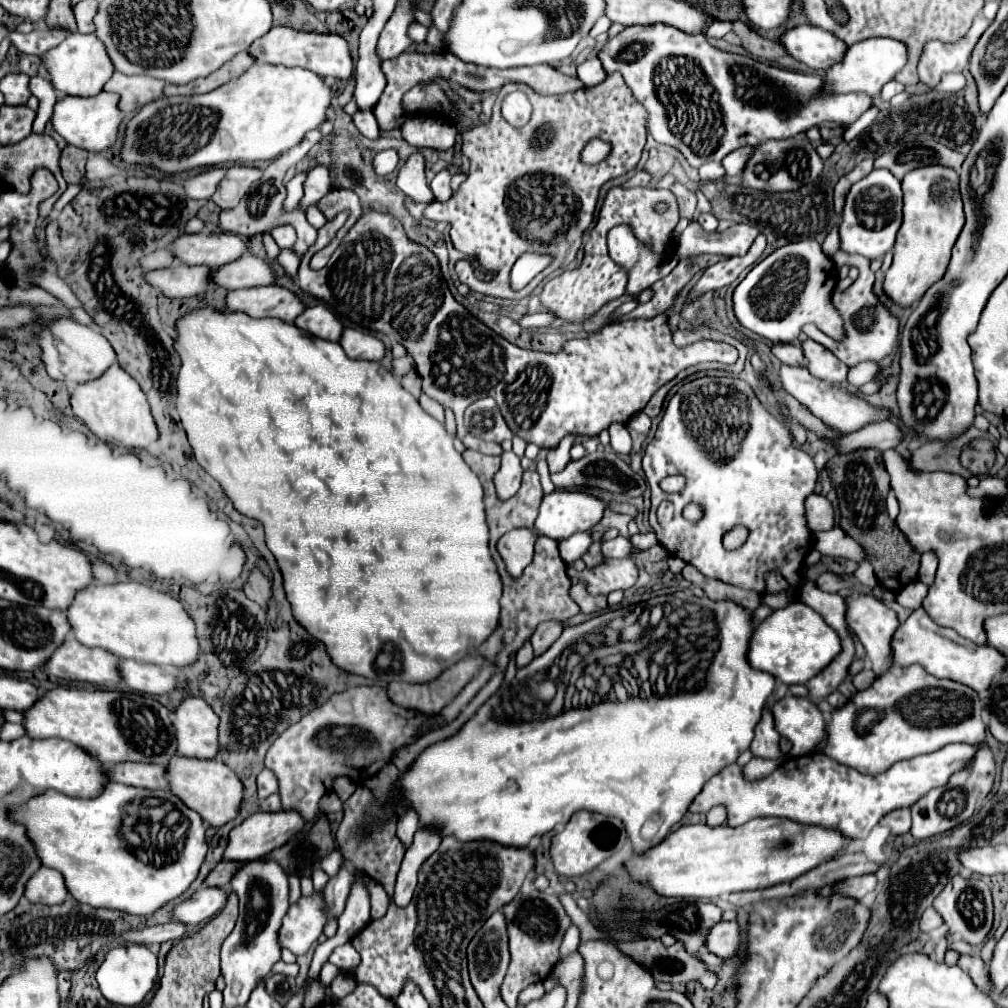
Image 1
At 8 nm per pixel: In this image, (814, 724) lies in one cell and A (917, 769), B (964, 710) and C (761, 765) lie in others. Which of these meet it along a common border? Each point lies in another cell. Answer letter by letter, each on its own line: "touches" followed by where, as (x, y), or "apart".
A: touches (802, 755)
B: touches (825, 727)
C: apart

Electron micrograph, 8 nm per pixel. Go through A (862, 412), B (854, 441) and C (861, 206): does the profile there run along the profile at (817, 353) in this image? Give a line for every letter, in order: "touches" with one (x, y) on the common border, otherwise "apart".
A: touches (821, 378)
B: apart
C: apart

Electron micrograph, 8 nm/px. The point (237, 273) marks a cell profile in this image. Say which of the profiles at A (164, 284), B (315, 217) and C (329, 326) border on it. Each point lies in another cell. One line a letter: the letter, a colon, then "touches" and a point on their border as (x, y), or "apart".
A: touches (214, 277)
B: apart
C: apart

